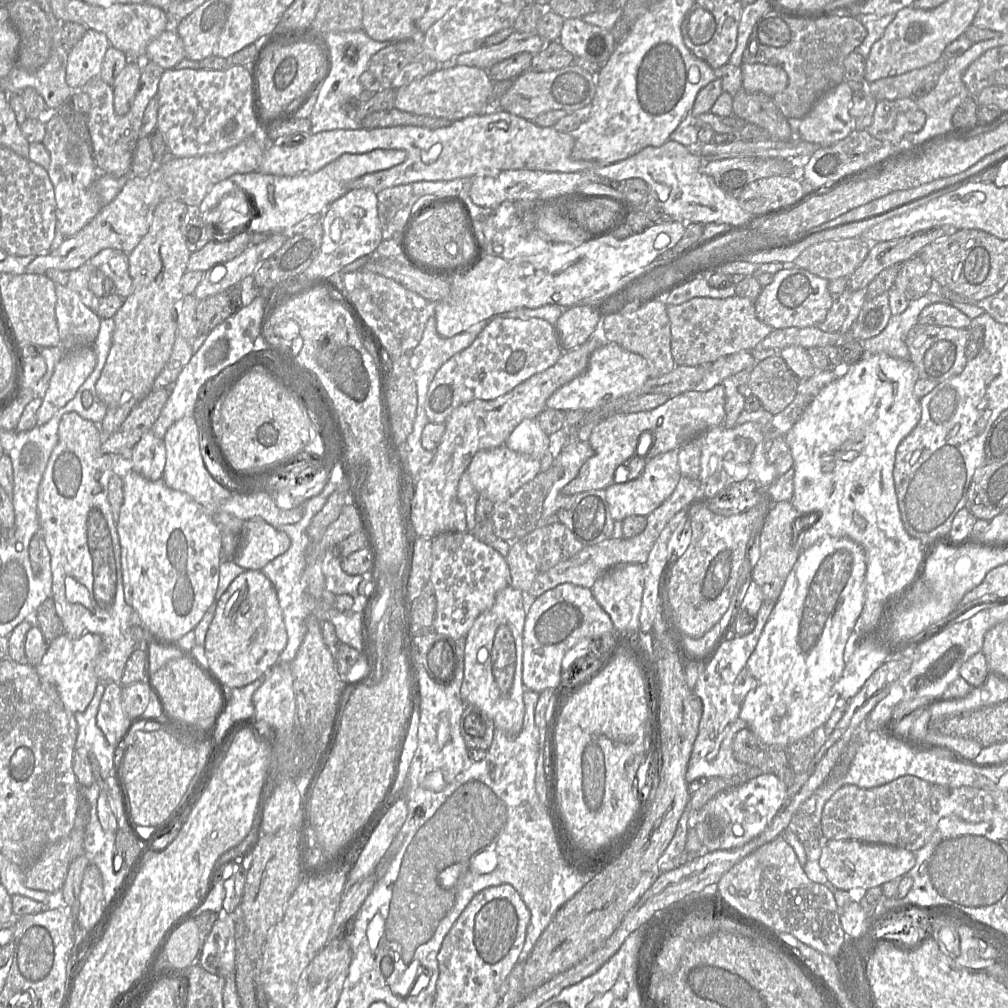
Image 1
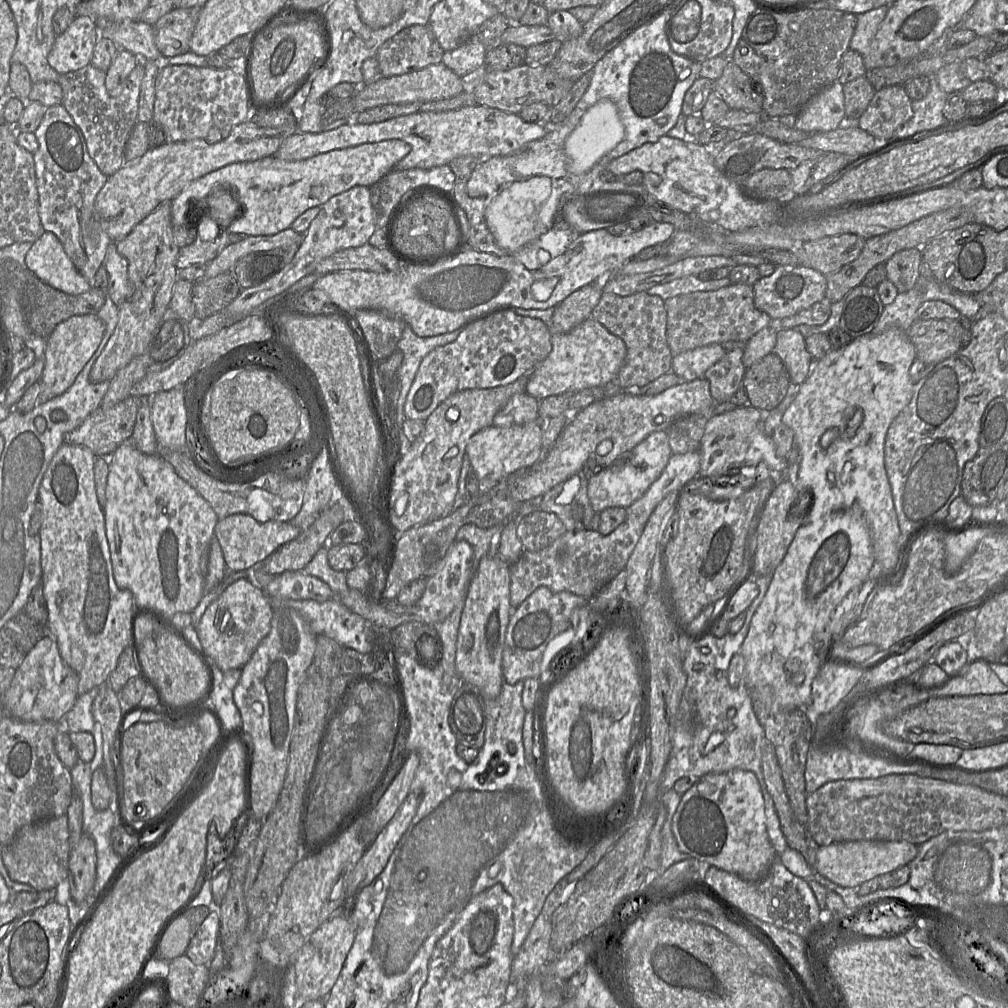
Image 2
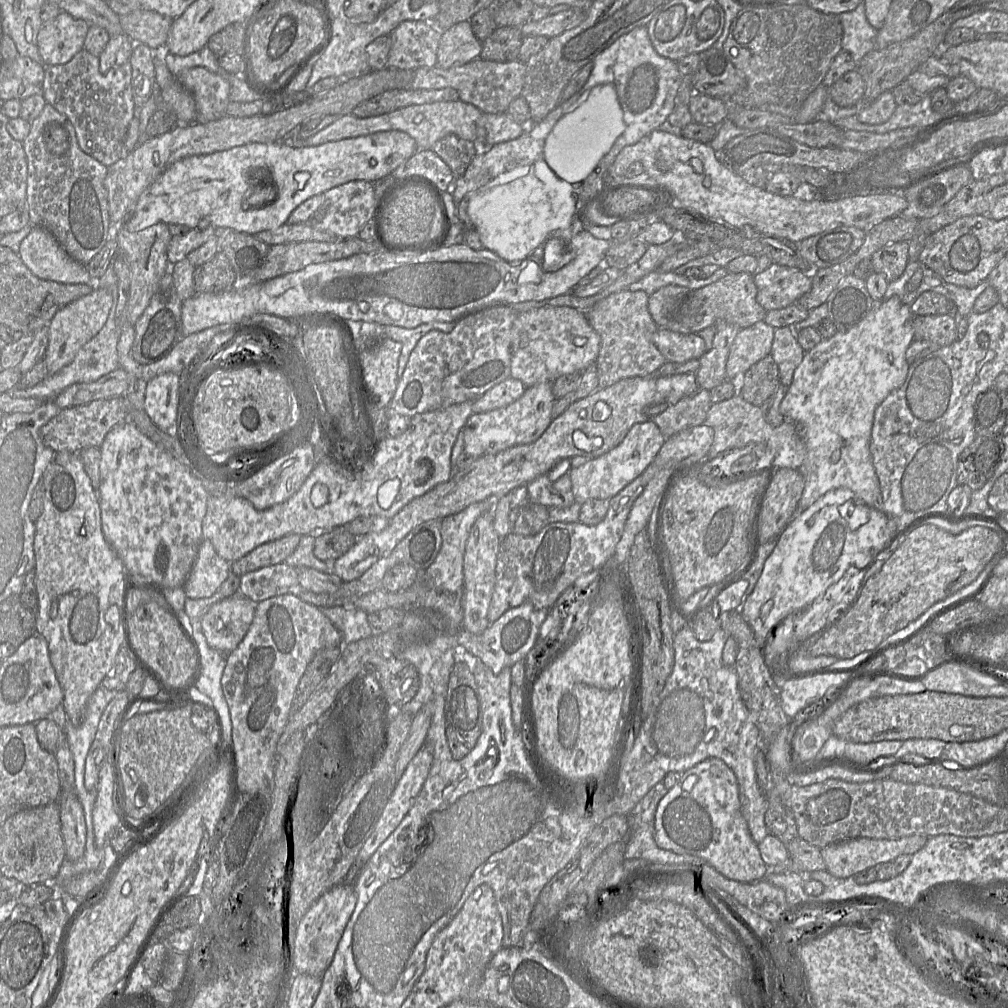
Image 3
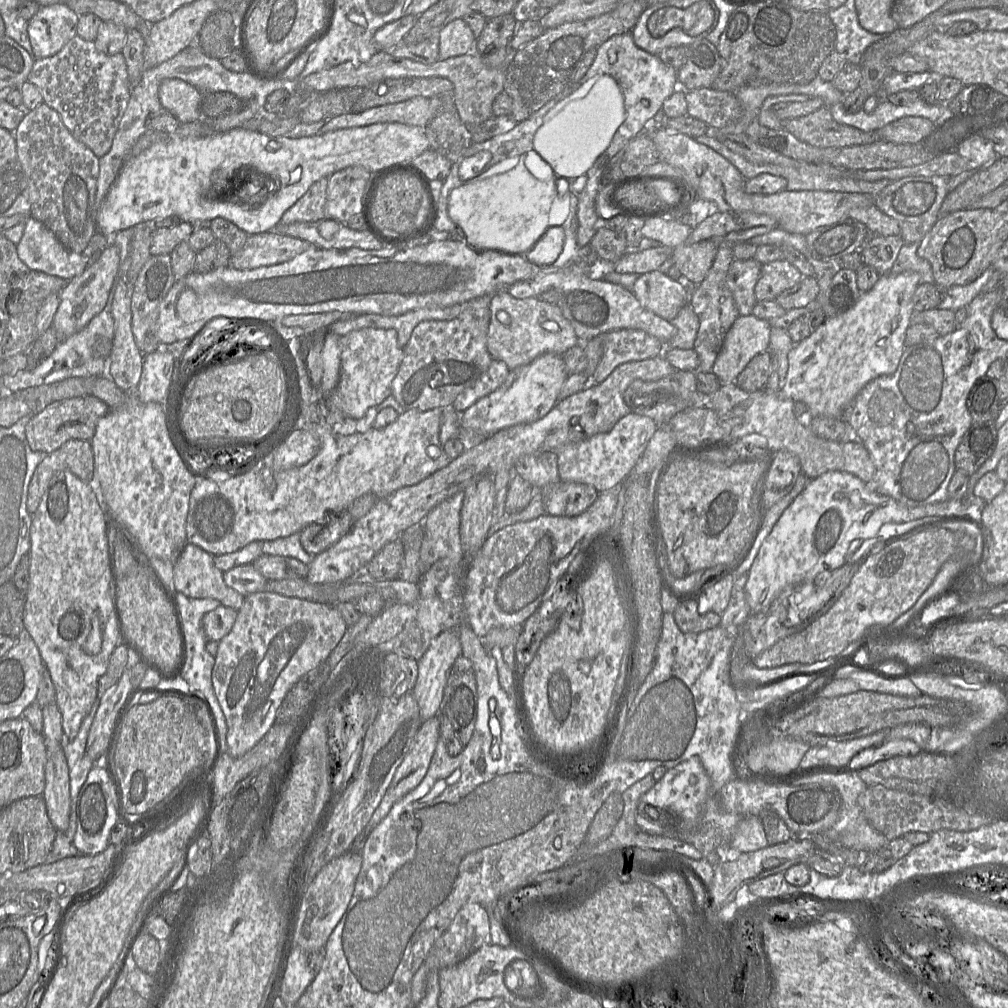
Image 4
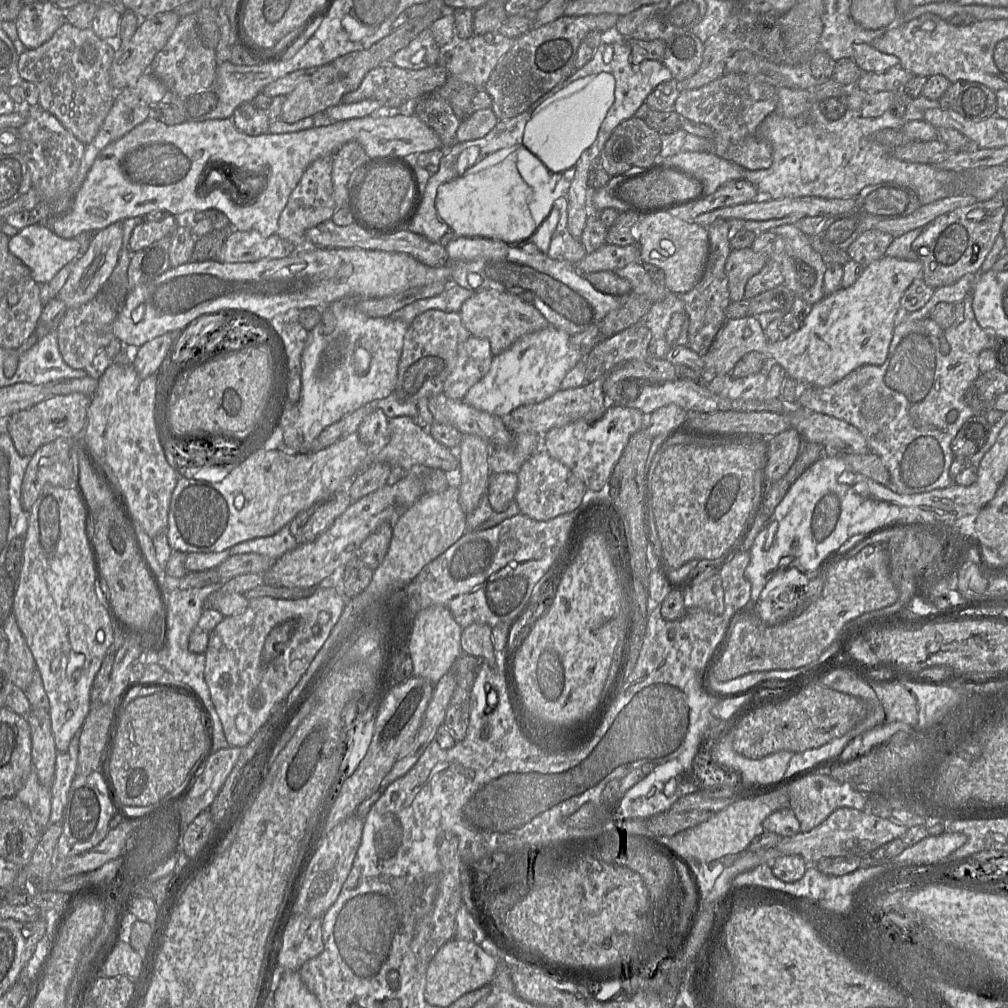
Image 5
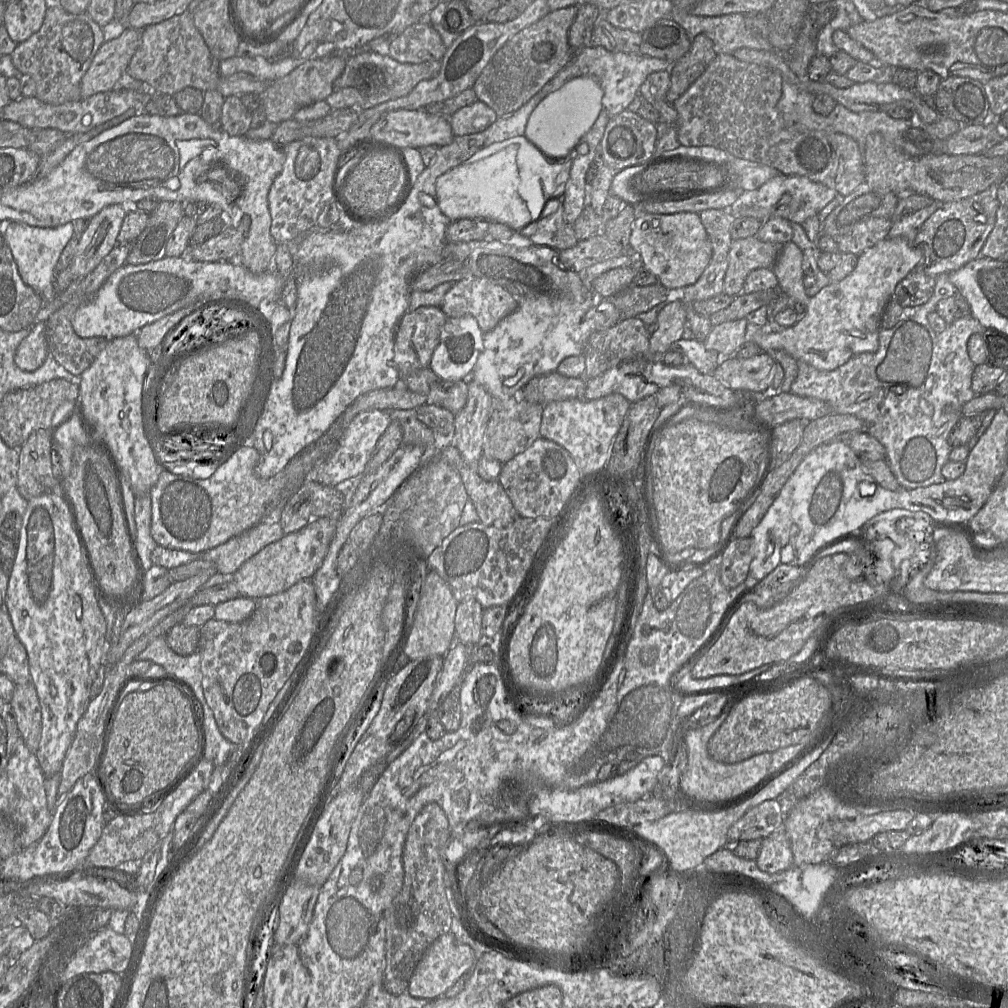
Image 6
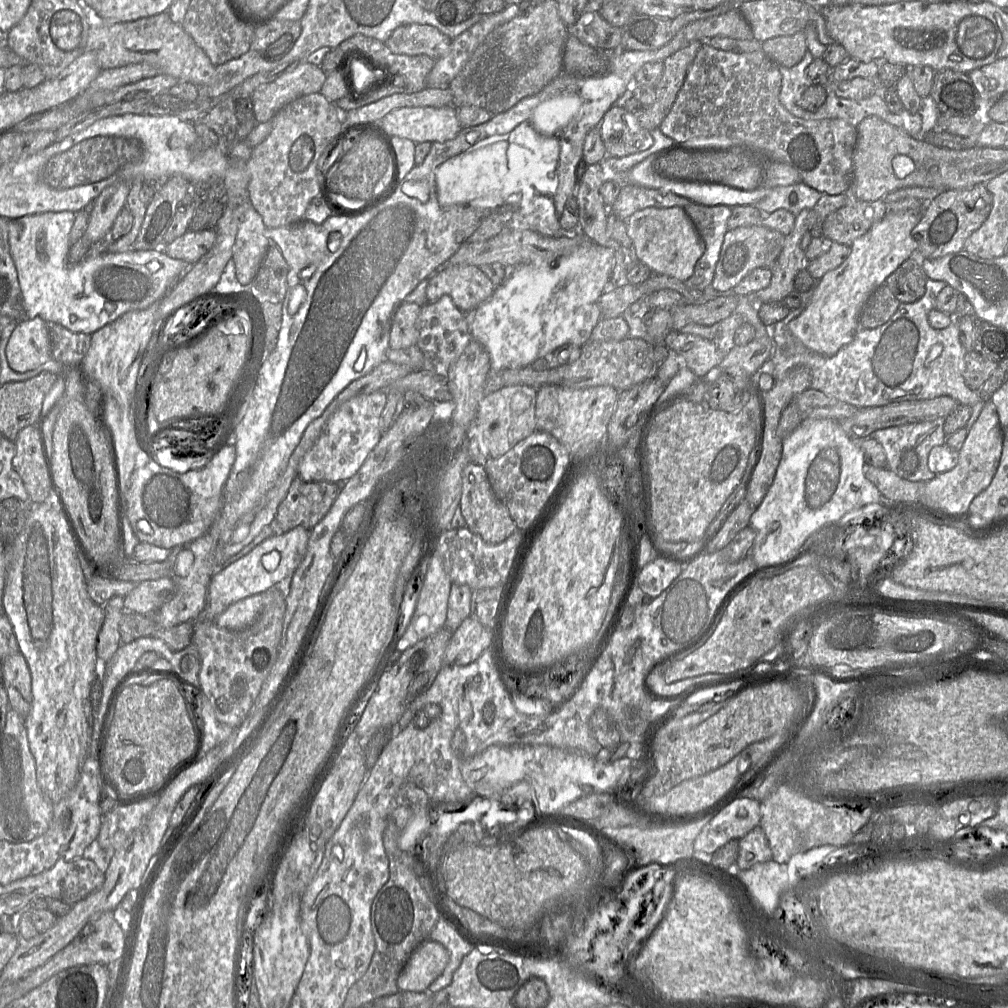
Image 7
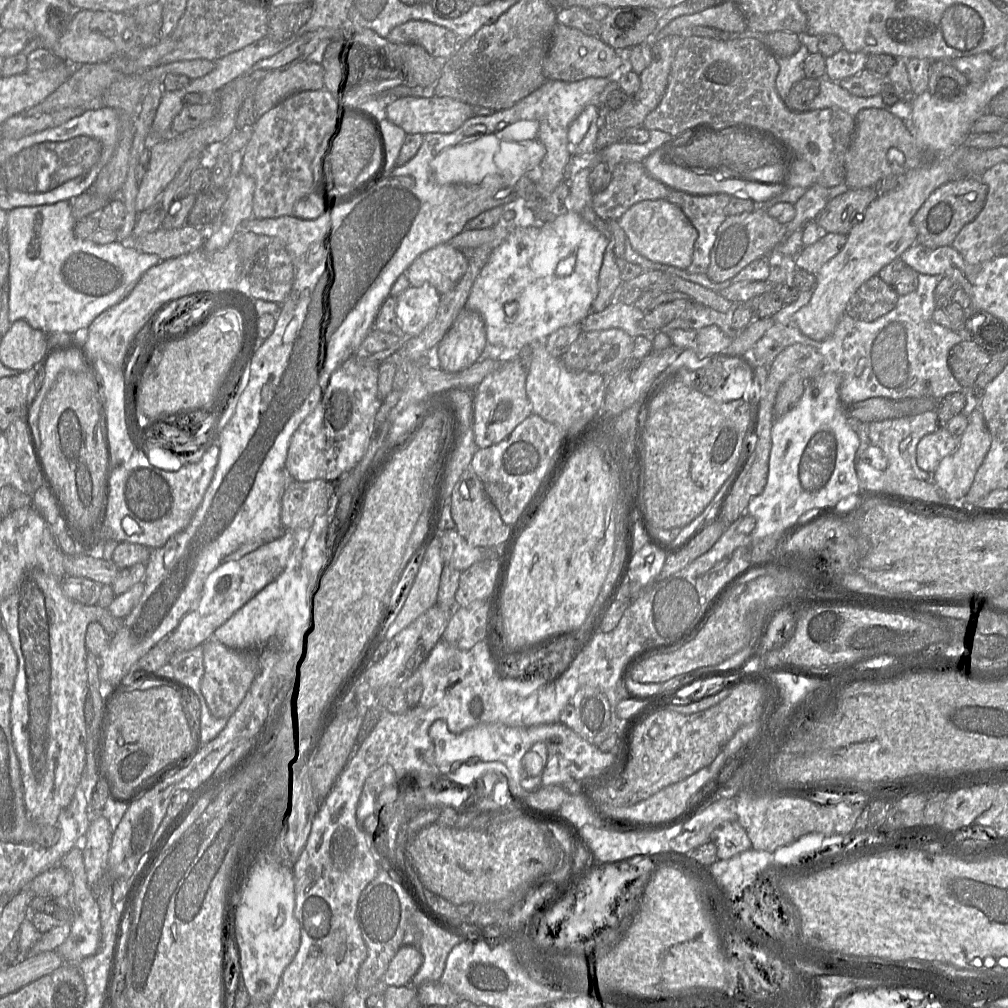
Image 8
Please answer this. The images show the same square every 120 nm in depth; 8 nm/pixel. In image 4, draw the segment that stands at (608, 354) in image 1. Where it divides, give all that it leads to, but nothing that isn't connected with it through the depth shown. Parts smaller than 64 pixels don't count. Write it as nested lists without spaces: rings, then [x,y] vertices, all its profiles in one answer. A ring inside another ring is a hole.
[[[506,291],[491,295],[487,349],[493,359],[504,362],[510,370],[527,365],[542,354],[563,355],[581,341],[561,310],[535,298],[516,299]]]

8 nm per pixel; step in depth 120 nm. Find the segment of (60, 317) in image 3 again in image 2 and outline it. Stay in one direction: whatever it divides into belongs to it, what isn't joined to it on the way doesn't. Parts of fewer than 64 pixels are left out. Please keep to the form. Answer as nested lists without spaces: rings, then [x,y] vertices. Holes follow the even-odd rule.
[[[97,314],[75,315],[59,323],[47,340],[45,364],[40,380],[41,392],[36,406],[66,392],[83,367],[98,349],[106,329],[105,322]]]

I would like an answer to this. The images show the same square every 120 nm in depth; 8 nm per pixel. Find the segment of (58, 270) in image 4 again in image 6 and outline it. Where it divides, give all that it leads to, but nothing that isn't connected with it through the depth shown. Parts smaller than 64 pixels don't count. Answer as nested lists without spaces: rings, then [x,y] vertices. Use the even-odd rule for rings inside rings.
[[[10,222],[3,234],[4,242],[12,252],[19,274],[25,284],[37,292],[44,302],[53,301],[55,267],[62,250],[75,234],[73,222],[52,228],[30,226],[20,222]]]

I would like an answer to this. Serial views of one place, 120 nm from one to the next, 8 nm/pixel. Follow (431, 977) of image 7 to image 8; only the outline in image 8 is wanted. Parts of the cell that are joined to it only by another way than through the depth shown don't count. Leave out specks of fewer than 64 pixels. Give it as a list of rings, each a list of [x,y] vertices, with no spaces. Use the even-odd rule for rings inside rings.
[[[402,946],[390,962],[384,982],[388,986],[412,986],[412,979],[421,967],[423,955],[414,946]]]

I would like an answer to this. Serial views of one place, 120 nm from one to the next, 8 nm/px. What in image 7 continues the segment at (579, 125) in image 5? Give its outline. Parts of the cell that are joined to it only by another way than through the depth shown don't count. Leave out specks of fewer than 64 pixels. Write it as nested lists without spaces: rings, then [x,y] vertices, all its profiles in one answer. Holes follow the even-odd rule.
[[[576,94],[551,98],[539,104],[531,117],[531,124],[539,133],[557,136],[577,115],[582,99]]]

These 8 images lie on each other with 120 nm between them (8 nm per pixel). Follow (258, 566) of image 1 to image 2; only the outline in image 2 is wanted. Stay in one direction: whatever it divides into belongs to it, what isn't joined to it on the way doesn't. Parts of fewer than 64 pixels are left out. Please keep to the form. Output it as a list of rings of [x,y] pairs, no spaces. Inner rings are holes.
[[[232,514],[219,519],[214,538],[219,542],[228,571],[249,569],[265,560],[283,544],[295,539],[301,530],[290,521],[260,522],[248,514]]]

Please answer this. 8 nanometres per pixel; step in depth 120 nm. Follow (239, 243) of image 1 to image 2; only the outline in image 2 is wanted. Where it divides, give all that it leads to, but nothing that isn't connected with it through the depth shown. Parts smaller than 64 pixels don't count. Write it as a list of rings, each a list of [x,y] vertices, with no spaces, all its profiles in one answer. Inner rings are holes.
[[[222,228],[217,230],[217,235],[211,240],[197,236],[193,243],[180,248],[176,266],[179,270],[198,263],[208,264],[230,243],[229,234]]]

